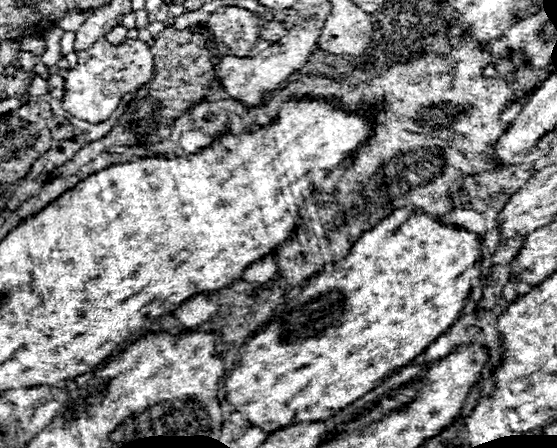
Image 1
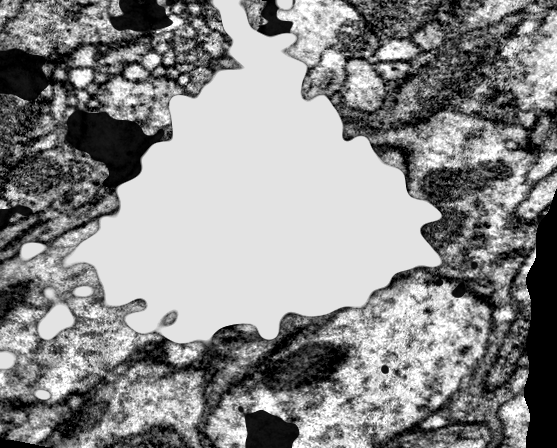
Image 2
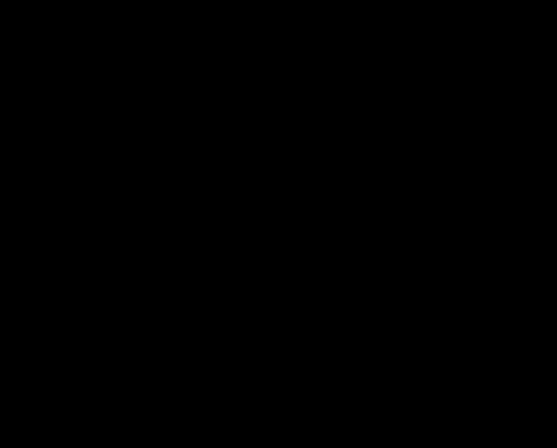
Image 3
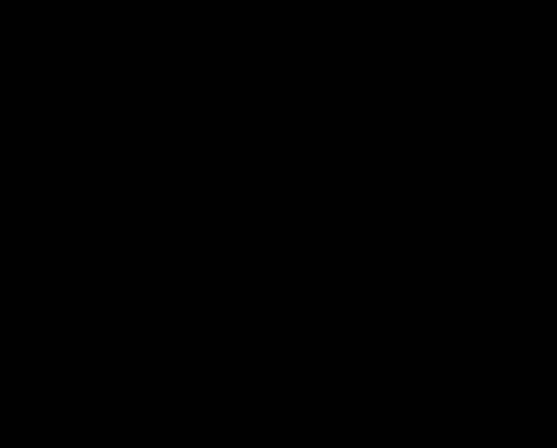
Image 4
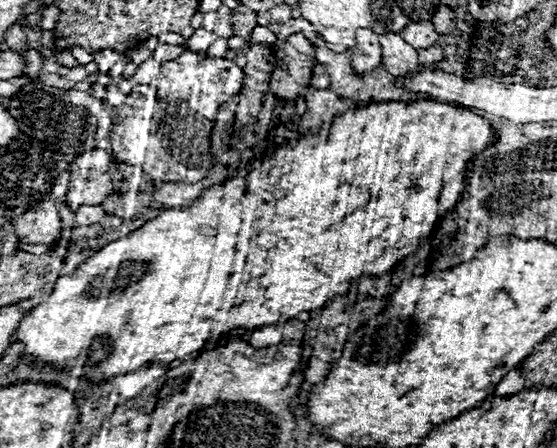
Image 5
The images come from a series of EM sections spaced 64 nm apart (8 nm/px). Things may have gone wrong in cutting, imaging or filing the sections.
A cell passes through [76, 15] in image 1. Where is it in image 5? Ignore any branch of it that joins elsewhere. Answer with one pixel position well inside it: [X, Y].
[106, 59]

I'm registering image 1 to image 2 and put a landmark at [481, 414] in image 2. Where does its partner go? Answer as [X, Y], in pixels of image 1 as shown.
[488, 326]

